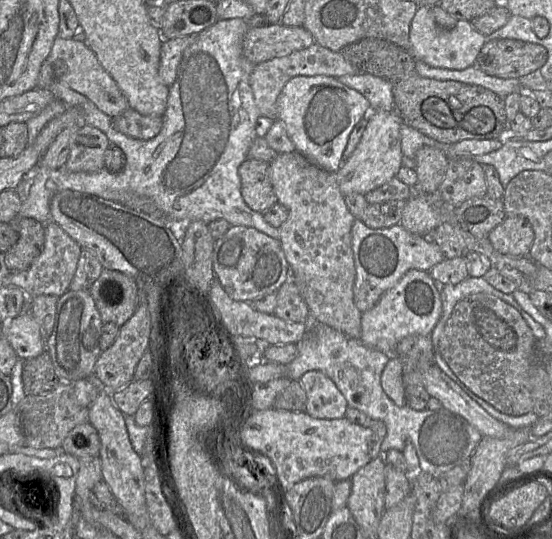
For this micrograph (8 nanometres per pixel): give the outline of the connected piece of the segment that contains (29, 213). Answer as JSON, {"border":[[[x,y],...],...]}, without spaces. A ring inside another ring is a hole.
{"border":[[[250,16],[248,19],[243,18],[233,18],[228,20],[217,20],[214,24],[197,33],[193,43],[186,48],[183,53],[182,60],[179,64],[177,70],[177,76],[173,84],[169,86],[169,95],[166,105],[165,113],[163,114],[163,126],[160,132],[152,139],[149,140],[139,140],[134,139],[125,134],[116,130],[113,126],[112,118],[100,111],[92,102],[84,102],[80,105],[77,105],[73,108],[78,108],[83,115],[83,124],[93,126],[100,131],[102,131],[110,141],[112,145],[119,147],[126,157],[126,163],[124,168],[119,172],[111,172],[105,167],[99,171],[88,173],[88,172],[70,172],[64,168],[60,169],[49,169],[46,167],[39,167],[39,163],[33,169],[33,172],[30,173],[27,178],[31,179],[31,186],[29,197],[23,202],[22,207],[18,213],[18,217],[33,218],[42,224],[46,224],[52,221],[51,212],[50,212],[50,202],[52,197],[63,190],[72,190],[78,191],[81,193],[91,194],[98,196],[106,200],[112,200],[118,203],[124,203],[125,200],[131,198],[135,195],[140,195],[149,198],[152,200],[159,210],[163,213],[164,216],[168,217],[172,221],[177,221],[178,223],[189,223],[192,221],[202,221],[206,224],[216,219],[224,219],[230,225],[233,226],[246,226],[255,228],[256,230],[279,240],[280,233],[279,230],[270,224],[268,224],[262,213],[253,211],[243,200],[241,195],[241,181],[238,173],[239,166],[247,159],[249,148],[251,147],[256,135],[256,123],[257,119],[260,117],[260,112],[256,106],[253,91],[250,86],[250,76],[255,67],[255,64],[250,62],[243,53],[243,39],[246,32],[249,30],[250,25],[248,20],[253,16]]]}

